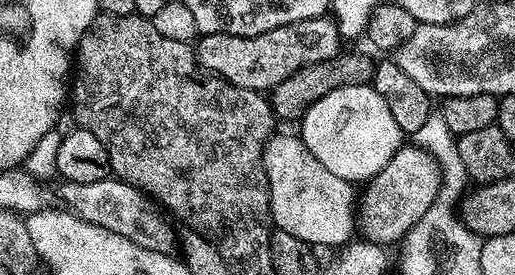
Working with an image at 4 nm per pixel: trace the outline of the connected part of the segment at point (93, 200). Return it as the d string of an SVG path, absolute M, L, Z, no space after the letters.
M112 176L103 180L95 180L91 184L62 181L60 185L62 200L69 205L66 207L77 217L96 226L107 228L116 234L127 236L127 240L139 244L139 248L147 248L160 254L176 255L178 253L179 234L177 238L176 232L173 231L174 223L142 190L137 190L131 184L120 182L119 179Z

